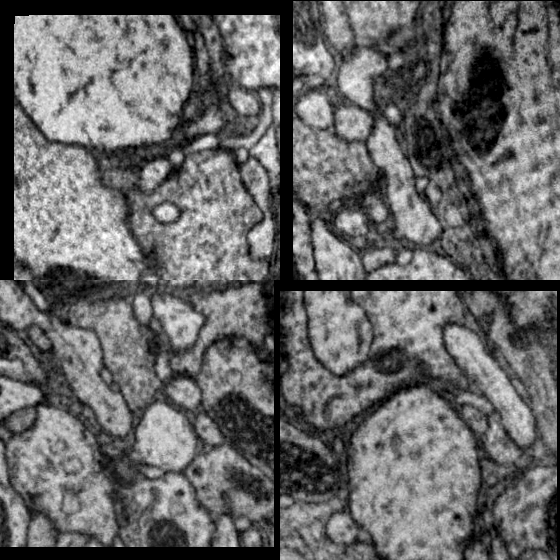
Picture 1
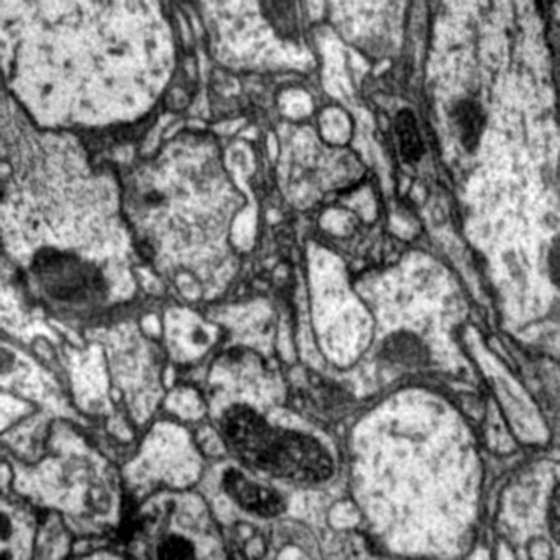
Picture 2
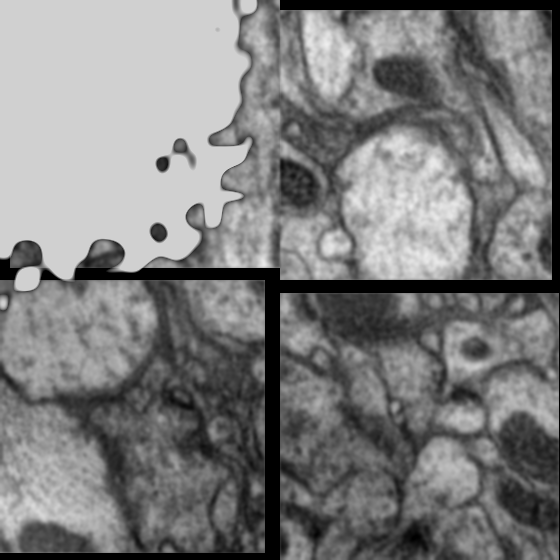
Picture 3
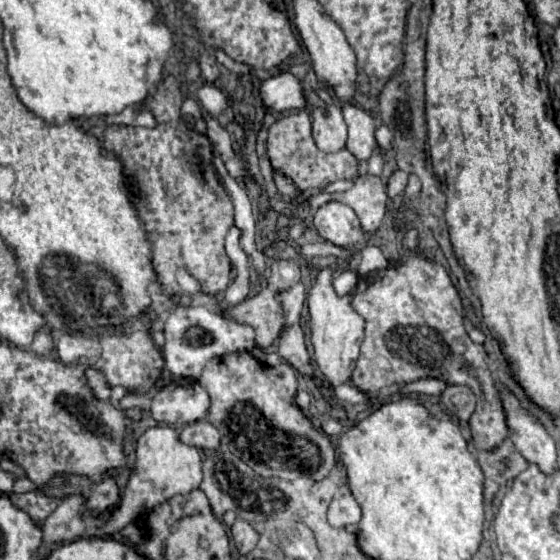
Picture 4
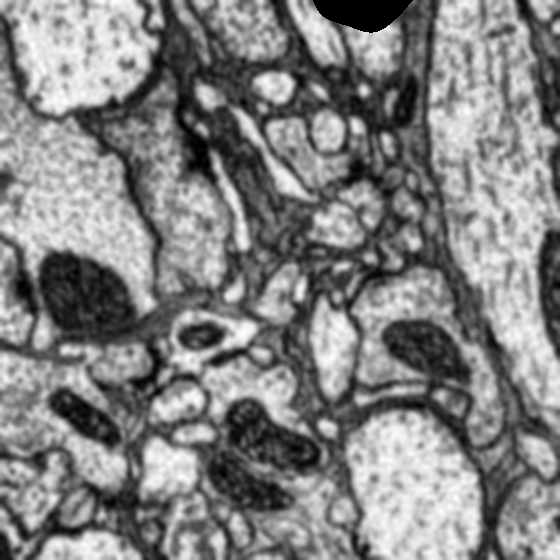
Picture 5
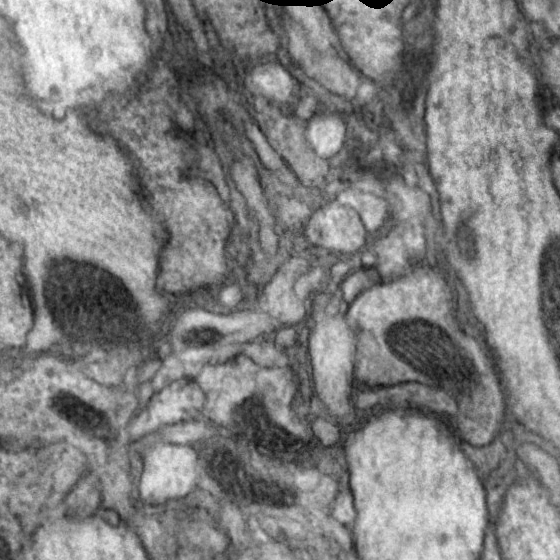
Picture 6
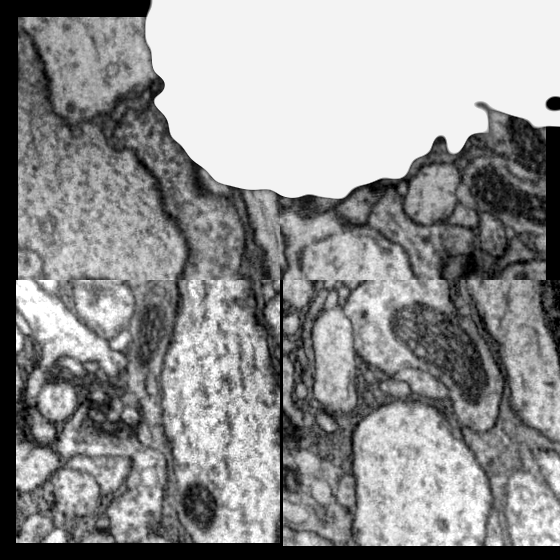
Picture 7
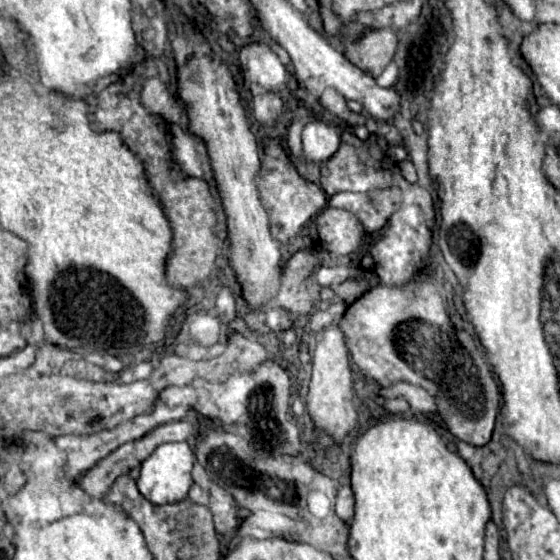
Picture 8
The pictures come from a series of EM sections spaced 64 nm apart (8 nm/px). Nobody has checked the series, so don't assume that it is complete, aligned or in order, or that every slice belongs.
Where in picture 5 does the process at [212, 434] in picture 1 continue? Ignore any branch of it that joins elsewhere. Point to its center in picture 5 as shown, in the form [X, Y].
[199, 433]

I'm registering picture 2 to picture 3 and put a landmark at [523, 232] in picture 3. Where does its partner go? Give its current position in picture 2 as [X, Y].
[532, 502]

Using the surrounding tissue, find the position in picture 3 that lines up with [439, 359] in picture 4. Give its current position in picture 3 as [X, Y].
[430, 89]

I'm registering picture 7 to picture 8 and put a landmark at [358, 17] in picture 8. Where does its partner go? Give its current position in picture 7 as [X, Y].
[93, 280]

